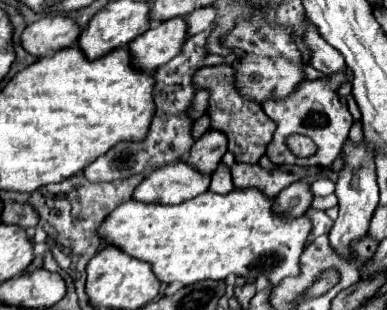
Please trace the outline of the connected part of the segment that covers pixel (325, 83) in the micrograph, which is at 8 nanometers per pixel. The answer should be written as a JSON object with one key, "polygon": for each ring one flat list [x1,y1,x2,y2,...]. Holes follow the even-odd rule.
{"polygon":[[344,68,344,72,336,72,336,76,324,76,318,80,302,80,296,86,296,92,292,92,292,96,286,96,284,100,264,100,264,104,262,104,264,112,268,114,268,118,272,118,278,124,274,138,266,148,266,154,274,164,332,168,334,160,338,158,338,154,342,150,344,140,348,138,348,130,354,124,348,106,344,102,340,102,340,96,338,96,338,88,346,82,350,82,348,68],[290,134,310,136,314,140,314,144,318,146,318,152,308,158,294,156,286,146,286,136,290,136]]}

